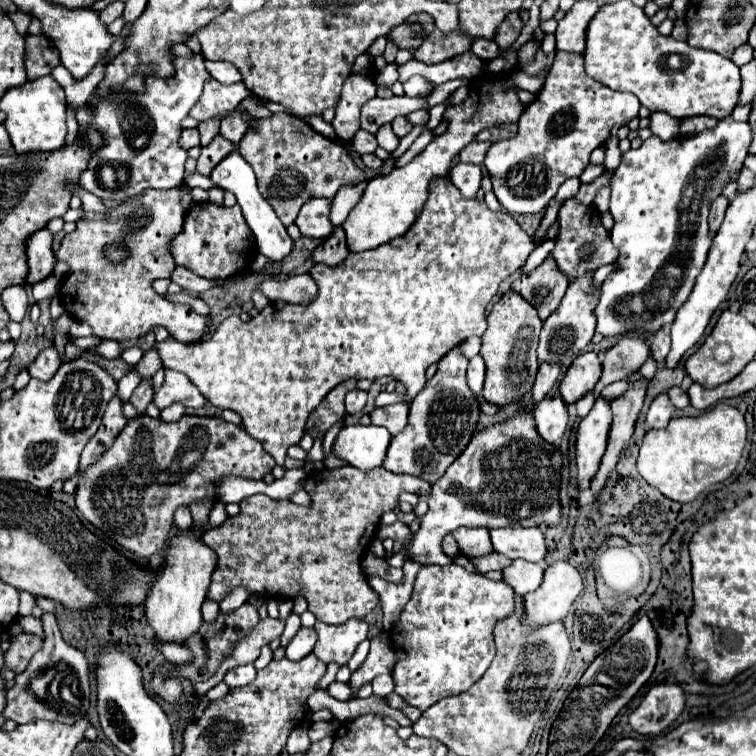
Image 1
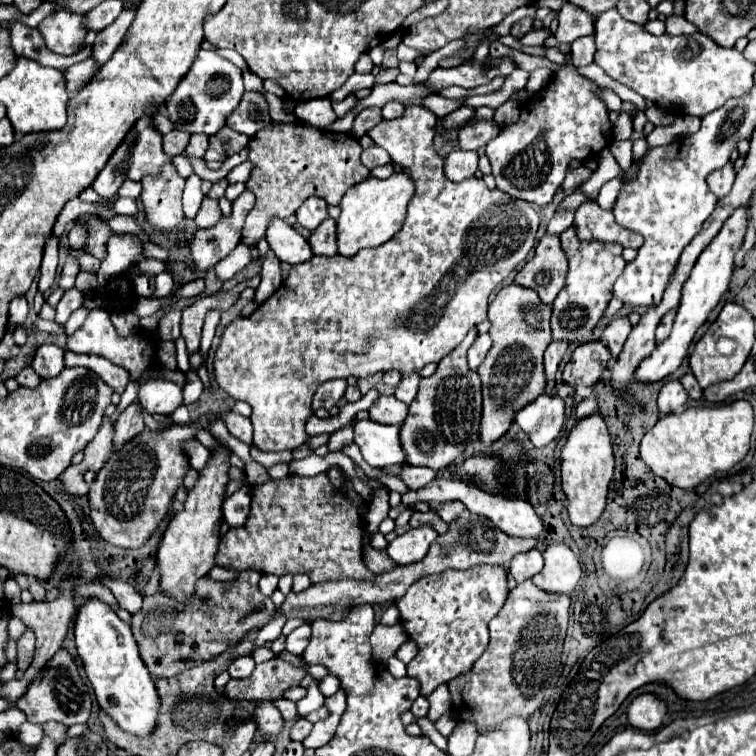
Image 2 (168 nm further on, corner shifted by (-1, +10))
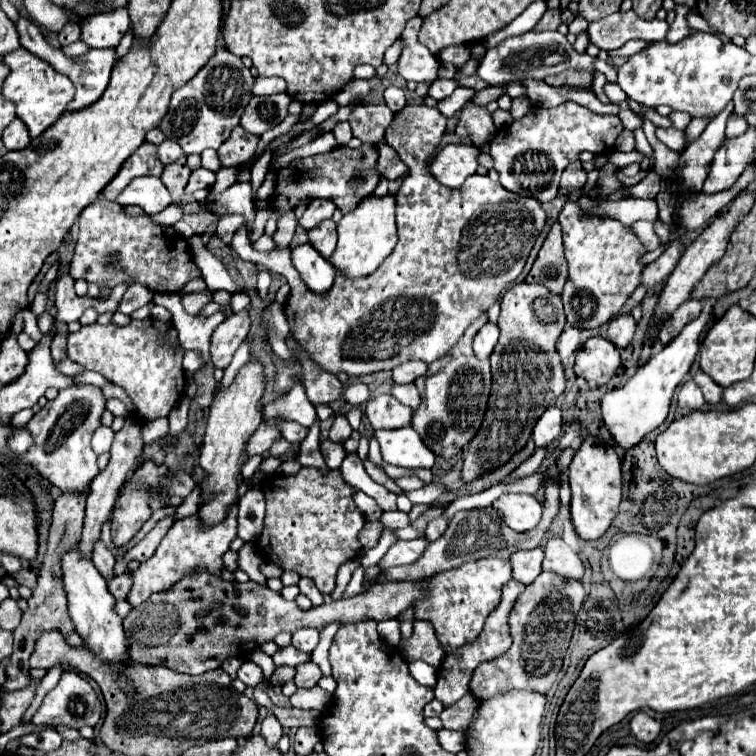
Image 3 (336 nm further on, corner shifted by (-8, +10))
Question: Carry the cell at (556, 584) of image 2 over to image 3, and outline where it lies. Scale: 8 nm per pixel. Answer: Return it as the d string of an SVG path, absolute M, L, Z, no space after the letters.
M551 538L545 544L543 570L551 570L563 578L583 578L583 562L577 552L573 552L563 538Z

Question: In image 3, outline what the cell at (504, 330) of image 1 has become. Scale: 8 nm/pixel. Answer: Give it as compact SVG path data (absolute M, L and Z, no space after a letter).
M515 284L501 298L499 328L501 336L491 354L491 398L477 436L463 452L463 484L471 484L483 474L507 464L513 454L523 450L535 422L541 418L543 410L555 404L567 384L563 364L555 348L557 338L565 328L565 314L559 294L549 292L541 284Z

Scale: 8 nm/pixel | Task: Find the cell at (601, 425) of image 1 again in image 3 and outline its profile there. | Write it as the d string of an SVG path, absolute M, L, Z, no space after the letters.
M593 436L585 438L569 466L571 516L581 540L599 540L611 526L621 502L621 460L611 446L601 446Z

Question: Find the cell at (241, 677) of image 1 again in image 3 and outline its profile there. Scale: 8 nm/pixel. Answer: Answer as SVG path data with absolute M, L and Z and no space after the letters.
M247 660L247 662L243 662L243 666L239 668L239 672L237 672L237 676L247 684L247 686L251 686L251 688L255 688L257 684L261 684L263 682L263 674L261 674L261 668L257 666L257 664L253 664L251 660Z

